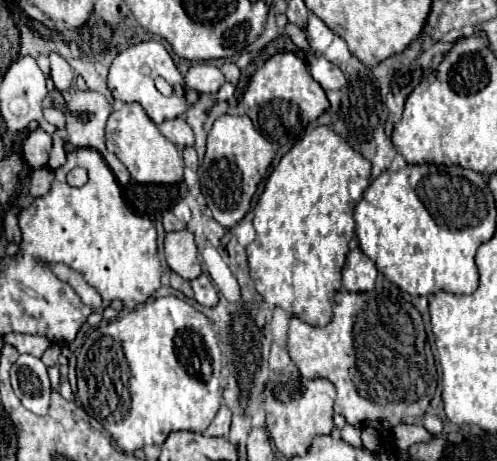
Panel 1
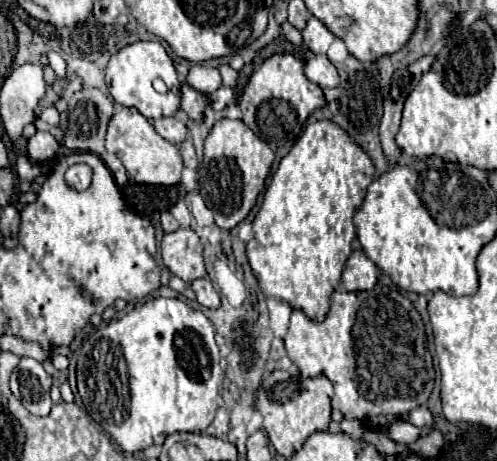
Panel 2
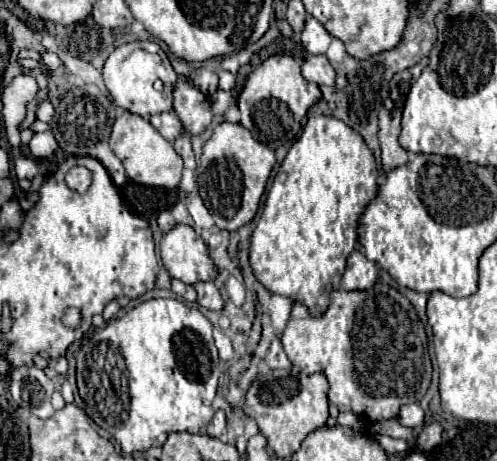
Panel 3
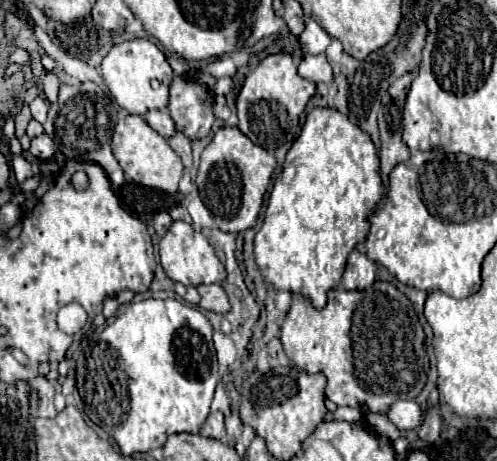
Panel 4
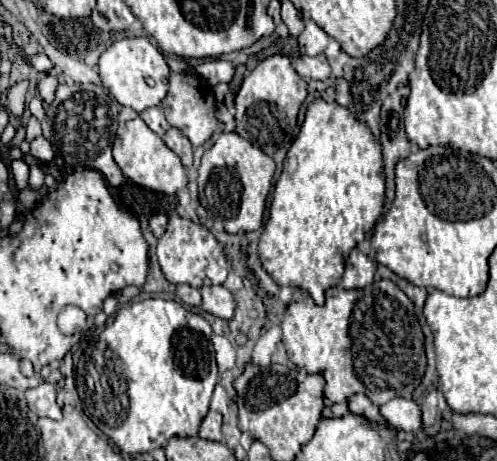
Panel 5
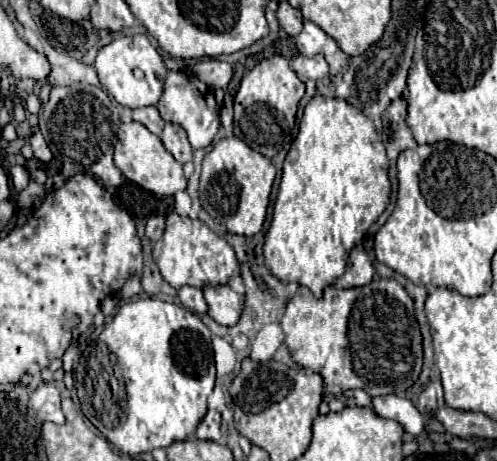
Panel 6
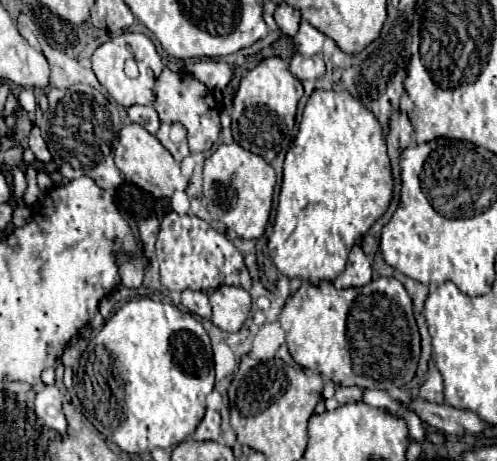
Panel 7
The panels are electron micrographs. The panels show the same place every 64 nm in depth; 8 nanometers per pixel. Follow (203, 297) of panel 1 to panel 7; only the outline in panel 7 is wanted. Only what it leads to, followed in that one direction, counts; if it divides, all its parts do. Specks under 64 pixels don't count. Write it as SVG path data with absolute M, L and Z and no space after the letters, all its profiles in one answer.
M220 286L210 294L212 324L224 332L238 332L246 322L252 298L246 290L234 286Z

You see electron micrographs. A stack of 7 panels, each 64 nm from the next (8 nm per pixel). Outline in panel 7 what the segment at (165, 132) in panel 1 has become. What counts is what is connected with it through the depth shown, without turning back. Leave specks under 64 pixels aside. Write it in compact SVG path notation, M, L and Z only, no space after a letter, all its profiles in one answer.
M152 104L148 106L130 106L128 108L128 118L140 126L144 126L150 134L156 134L156 130L160 128L160 120L158 120L158 114L154 110Z

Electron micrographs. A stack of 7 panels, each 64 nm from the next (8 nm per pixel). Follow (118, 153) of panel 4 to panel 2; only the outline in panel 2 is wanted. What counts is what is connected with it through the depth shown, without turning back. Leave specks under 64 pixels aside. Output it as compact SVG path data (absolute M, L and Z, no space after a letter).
M122 108L114 114L108 126L106 150L112 150L122 160L130 179L135 182L160 186L174 186L180 182L180 172L184 166L178 148L164 140L136 108Z

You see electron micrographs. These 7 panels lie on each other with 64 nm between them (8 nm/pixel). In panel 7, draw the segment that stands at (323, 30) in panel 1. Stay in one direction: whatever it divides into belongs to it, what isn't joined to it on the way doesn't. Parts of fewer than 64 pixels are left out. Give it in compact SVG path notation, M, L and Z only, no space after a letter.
M302 20L300 22L300 30L294 36L294 46L296 46L296 50L300 54L314 56L314 54L320 54L324 40L326 40L326 36L322 32L318 32L312 24L308 24L306 20Z

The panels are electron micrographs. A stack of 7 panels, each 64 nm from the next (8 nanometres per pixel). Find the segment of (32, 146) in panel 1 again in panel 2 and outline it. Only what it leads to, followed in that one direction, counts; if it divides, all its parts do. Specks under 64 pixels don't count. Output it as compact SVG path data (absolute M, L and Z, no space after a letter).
M36 132L28 140L28 156L32 162L44 162L52 160L56 150L58 150L58 140L50 132Z

